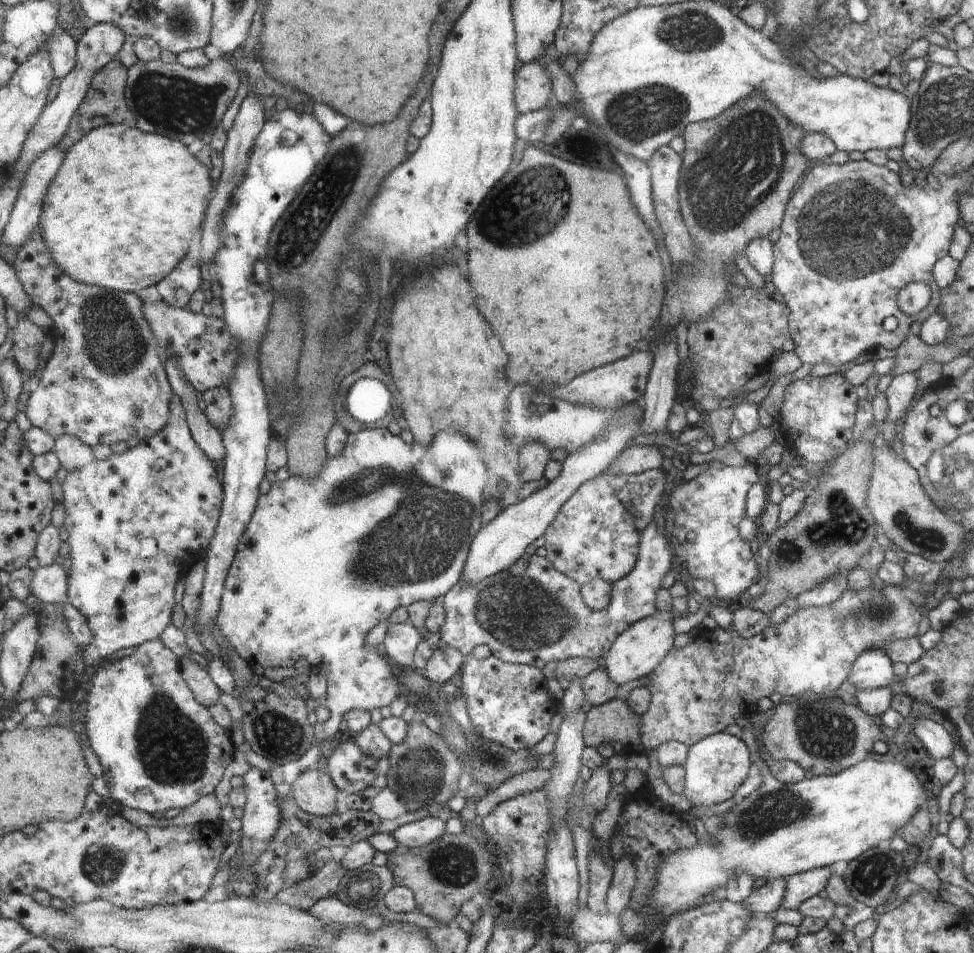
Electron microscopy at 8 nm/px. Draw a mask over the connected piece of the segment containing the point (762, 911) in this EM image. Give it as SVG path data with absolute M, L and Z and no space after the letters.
M785 878L768 880L760 888L753 890L745 902L757 916L770 915L781 907L784 892L786 892Z

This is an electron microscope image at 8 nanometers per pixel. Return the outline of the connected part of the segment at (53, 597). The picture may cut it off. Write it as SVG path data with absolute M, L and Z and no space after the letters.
M64 565L40 566L35 570L32 590L42 604L62 604L69 602L69 573Z

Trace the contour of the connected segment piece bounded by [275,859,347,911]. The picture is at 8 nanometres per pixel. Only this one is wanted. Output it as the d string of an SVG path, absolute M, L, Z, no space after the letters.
M330 860L314 870L306 880L300 881L296 888L284 888L275 896L276 900L298 910L307 911L310 904L314 904L316 900L334 895L340 879L346 874L347 870L340 866L340 861Z

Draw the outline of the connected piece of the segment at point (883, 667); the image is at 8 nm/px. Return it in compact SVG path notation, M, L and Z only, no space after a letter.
M865 650L849 666L848 682L856 690L888 687L892 680L892 660L881 650Z

